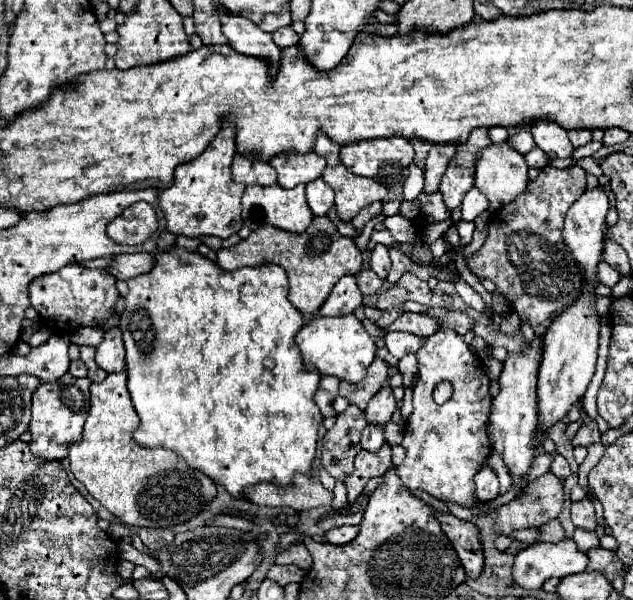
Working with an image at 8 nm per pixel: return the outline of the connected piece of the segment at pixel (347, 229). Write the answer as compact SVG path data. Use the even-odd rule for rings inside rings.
M334 208L330 210L330 216L328 216L334 224L336 224L336 228L338 228L338 232L342 232L344 236L356 236L358 234L358 230L352 226L352 224L342 224L342 220L338 220L336 218L336 212L334 212Z

